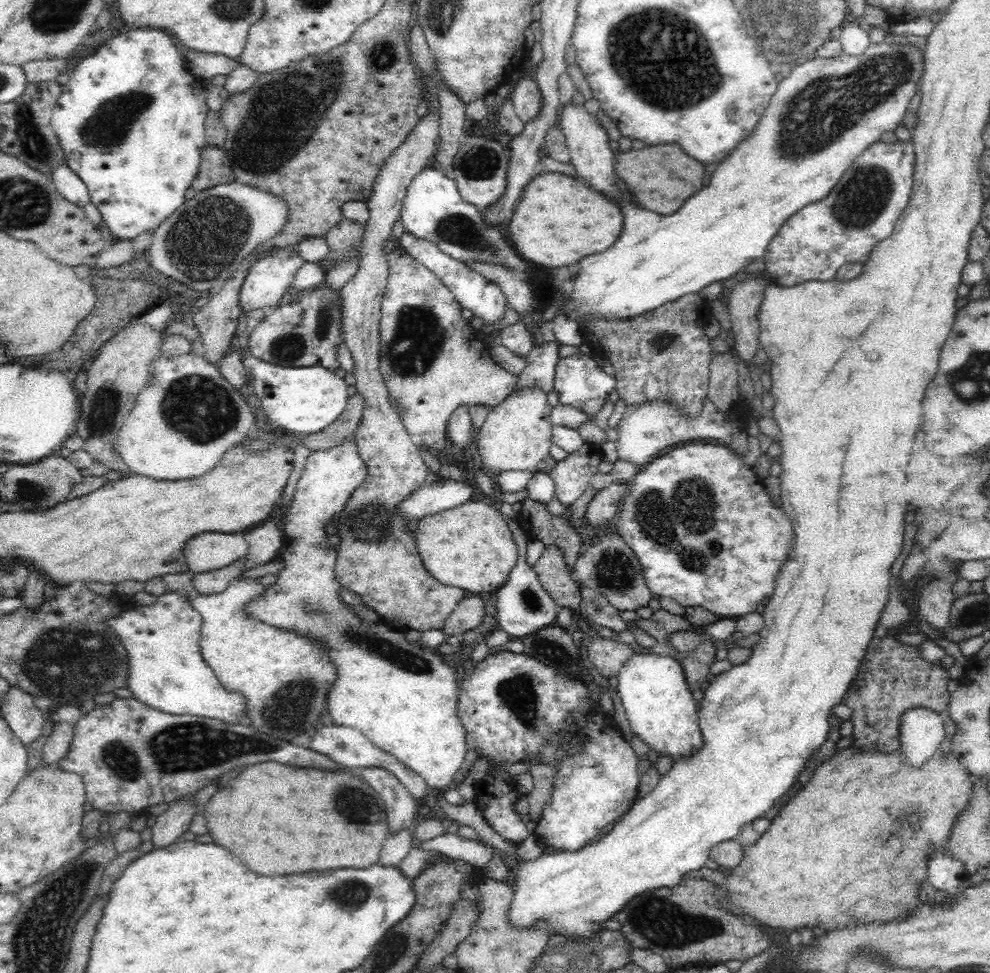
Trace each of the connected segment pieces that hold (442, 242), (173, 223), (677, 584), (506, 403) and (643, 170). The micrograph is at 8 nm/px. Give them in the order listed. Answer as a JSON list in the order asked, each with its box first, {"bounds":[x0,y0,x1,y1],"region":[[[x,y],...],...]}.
[{"bounds":[401,168,534,281],"region":[[[424,168],[413,178],[401,206],[401,222],[405,231],[411,232],[416,238],[434,243],[444,254],[460,262],[478,261],[498,265],[506,260],[506,264],[527,281],[528,275],[534,272],[530,264],[526,266],[526,262],[516,256],[498,229],[488,227],[478,209],[461,197],[455,179],[450,179],[440,170]]]},{"bounds":[150,179,288,290],"region":[[[235,179],[230,184],[197,191],[194,198],[185,199],[153,232],[150,264],[190,290],[219,289],[222,282],[226,283],[236,270],[240,270],[242,261],[250,253],[283,229],[287,218],[288,206],[283,198]]]},{"bounds":[616,443,793,619],"region":[[[710,443],[688,444],[671,449],[654,462],[640,467],[639,472],[631,478],[623,499],[624,504],[622,504],[622,512],[619,513],[616,528],[620,531],[623,542],[634,551],[634,555],[642,567],[644,583],[647,584],[654,597],[668,596],[668,598],[677,600],[684,607],[701,606],[722,619],[733,619],[756,612],[760,604],[766,603],[764,598],[772,596],[774,586],[776,586],[774,584],[776,572],[780,572],[780,560],[784,560],[784,552],[788,552],[788,546],[792,542],[793,526],[789,516],[781,510],[781,507],[772,504],[771,496],[768,496],[761,478],[752,471],[752,466],[744,462],[742,455],[736,451],[720,444]]]},{"bounds":[476,387,552,476],"region":[[[526,387],[522,392],[512,393],[501,404],[491,408],[486,420],[479,426],[478,442],[476,449],[479,452],[482,468],[490,475],[496,476],[501,472],[514,471],[537,471],[540,460],[548,457],[551,444],[552,423],[550,420],[551,407],[547,403],[547,394],[540,388]]]},{"bounds":[616,144,704,216],"region":[[[678,144],[645,146],[642,150],[616,155],[616,176],[622,178],[624,184],[632,190],[640,208],[666,216],[676,212],[690,195],[702,190],[704,164],[680,150]]]}]

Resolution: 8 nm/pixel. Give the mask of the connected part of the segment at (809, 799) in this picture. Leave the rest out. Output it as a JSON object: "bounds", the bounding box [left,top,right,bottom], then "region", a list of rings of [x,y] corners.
{"bounds":[726,749,972,930],"region":[[[847,749],[840,752],[838,756],[828,760],[816,768],[812,779],[800,789],[793,800],[781,809],[780,814],[772,820],[768,830],[752,845],[743,851],[742,862],[732,870],[732,876],[726,882],[728,890],[728,904],[740,906],[740,910],[746,916],[752,916],[758,920],[762,926],[776,928],[776,930],[792,930],[794,926],[802,928],[804,924],[816,924],[822,926],[824,930],[832,928],[846,928],[846,926],[856,926],[864,922],[888,922],[892,918],[902,918],[912,912],[912,908],[918,906],[918,892],[921,883],[927,879],[928,848],[944,848],[948,846],[947,840],[950,836],[950,828],[957,820],[958,814],[964,811],[972,797],[972,784],[967,769],[955,756],[944,756],[941,749],[920,768],[913,768],[904,762],[904,757],[898,750],[893,753],[881,752],[859,752],[859,750]]]}

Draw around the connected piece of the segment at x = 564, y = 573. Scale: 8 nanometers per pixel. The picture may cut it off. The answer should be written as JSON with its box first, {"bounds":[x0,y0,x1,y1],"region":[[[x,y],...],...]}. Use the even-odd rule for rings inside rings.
{"bounds":[533,546,580,612],"region":[[[548,546],[533,566],[537,579],[544,591],[556,603],[556,610],[567,608],[571,612],[578,610],[580,591],[572,581],[571,571],[566,568],[564,556],[557,546]]]}

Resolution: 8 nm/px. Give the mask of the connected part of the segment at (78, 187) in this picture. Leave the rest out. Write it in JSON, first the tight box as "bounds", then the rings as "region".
{"bounds":[51,165,90,208],"region":[[[60,165],[51,172],[53,183],[60,196],[79,205],[80,208],[88,206],[90,197],[84,181],[68,165]]]}

